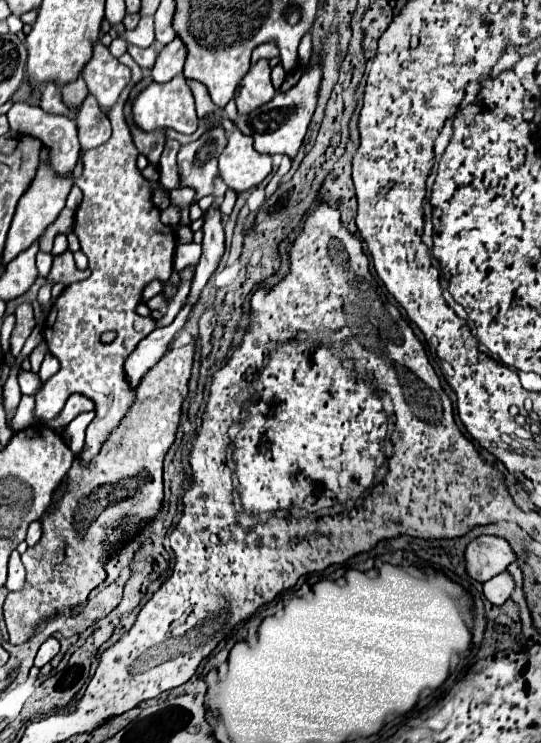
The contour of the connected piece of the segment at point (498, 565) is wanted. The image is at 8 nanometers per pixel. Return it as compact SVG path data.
M480 535L474 541L470 541L466 549L468 575L482 583L506 571L506 567L514 561L516 553L504 537Z

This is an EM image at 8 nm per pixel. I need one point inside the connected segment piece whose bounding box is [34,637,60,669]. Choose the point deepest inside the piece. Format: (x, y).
(51, 646)

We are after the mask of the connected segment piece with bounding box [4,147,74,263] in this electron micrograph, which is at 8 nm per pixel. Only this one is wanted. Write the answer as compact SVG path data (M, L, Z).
M42 147L40 167L38 167L36 179L32 181L28 191L20 197L12 225L10 225L10 231L8 231L8 239L6 239L6 247L4 247L4 263L12 261L20 251L28 249L46 231L46 227L56 221L56 217L60 215L60 211L66 205L66 197L68 197L72 185L74 185L74 175L72 173L68 173L68 175L56 173L50 165L50 149Z

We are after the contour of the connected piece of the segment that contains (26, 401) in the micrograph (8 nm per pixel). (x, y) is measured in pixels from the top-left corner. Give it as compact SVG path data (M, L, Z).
M24 395L24 397L22 397L22 401L20 401L20 405L18 405L16 415L12 417L12 423L10 423L10 425L12 425L16 431L20 431L20 429L26 429L32 426L36 421L33 413L34 408L35 396Z

